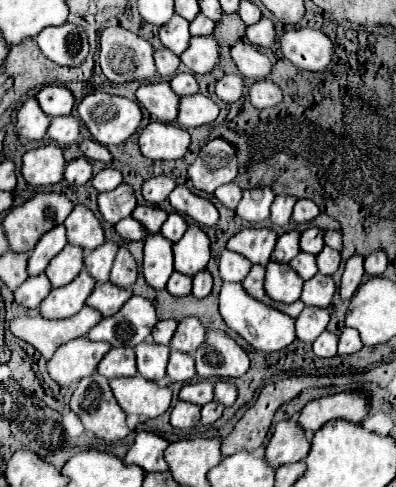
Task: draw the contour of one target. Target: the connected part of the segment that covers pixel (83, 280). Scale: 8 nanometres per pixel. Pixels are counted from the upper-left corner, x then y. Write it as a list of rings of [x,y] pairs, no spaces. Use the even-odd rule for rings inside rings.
[[[84,268],[70,284],[54,288],[40,304],[40,314],[44,318],[70,318],[84,306],[86,298],[92,294],[96,280]]]

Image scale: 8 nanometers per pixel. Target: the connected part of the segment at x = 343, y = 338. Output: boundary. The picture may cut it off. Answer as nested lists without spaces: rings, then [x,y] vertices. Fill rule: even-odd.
[[[344,328],[340,334],[340,344],[338,344],[338,354],[354,354],[362,348],[362,340],[360,340],[360,332],[356,332],[354,328]]]

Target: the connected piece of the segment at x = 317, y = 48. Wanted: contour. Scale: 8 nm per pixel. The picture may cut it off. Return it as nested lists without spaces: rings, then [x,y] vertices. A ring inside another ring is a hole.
[[[314,28],[288,30],[280,38],[282,54],[298,68],[322,72],[334,60],[334,42]]]

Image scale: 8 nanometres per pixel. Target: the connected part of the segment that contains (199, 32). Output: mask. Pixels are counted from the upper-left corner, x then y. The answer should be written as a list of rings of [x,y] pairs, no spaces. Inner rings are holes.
[[[198,14],[192,22],[190,22],[190,34],[192,36],[208,36],[214,32],[214,22],[208,20],[204,14]]]

